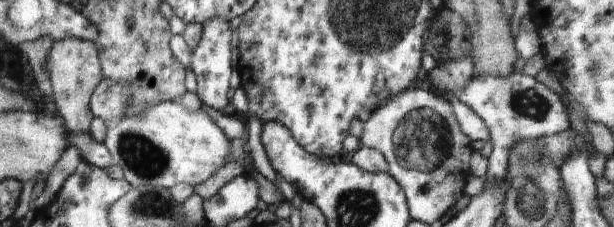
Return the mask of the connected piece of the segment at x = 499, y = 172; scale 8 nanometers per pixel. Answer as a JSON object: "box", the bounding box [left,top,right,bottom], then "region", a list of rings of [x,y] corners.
{"box":[455,70,570,184],"region":[[[521,70],[507,76],[474,76],[455,94],[485,122],[493,142],[488,157],[485,181],[501,184],[508,173],[508,159],[515,144],[527,140],[552,136],[570,128],[569,109],[563,106],[559,95],[536,78],[523,74]]]}

